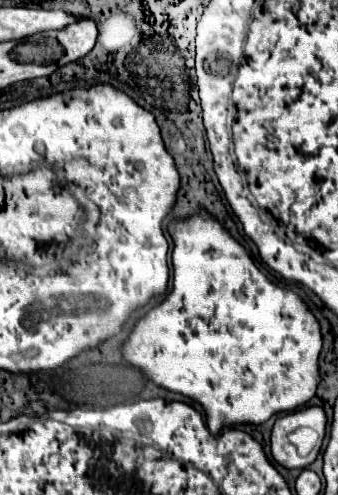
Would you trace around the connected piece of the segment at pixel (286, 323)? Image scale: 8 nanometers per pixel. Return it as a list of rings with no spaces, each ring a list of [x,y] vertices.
[[[197,214],[191,216],[187,222],[175,222],[171,224],[171,236],[175,242],[173,248],[173,290],[169,292],[169,296],[155,306],[147,316],[143,316],[133,332],[129,334],[129,338],[123,344],[123,356],[127,358],[127,362],[131,366],[141,368],[143,374],[147,374],[155,384],[163,386],[165,390],[171,392],[179,392],[183,396],[193,398],[195,402],[199,402],[205,412],[207,412],[207,426],[211,432],[219,432],[221,426],[229,426],[229,424],[263,424],[265,420],[269,420],[273,414],[277,412],[291,412],[303,404],[307,404],[313,394],[315,388],[319,384],[319,352],[321,352],[321,330],[317,324],[317,318],[309,312],[309,308],[303,304],[303,300],[291,292],[291,290],[283,290],[279,286],[275,286],[251,260],[251,256],[247,254],[247,250],[227,234],[227,230],[211,216],[207,214]]]

